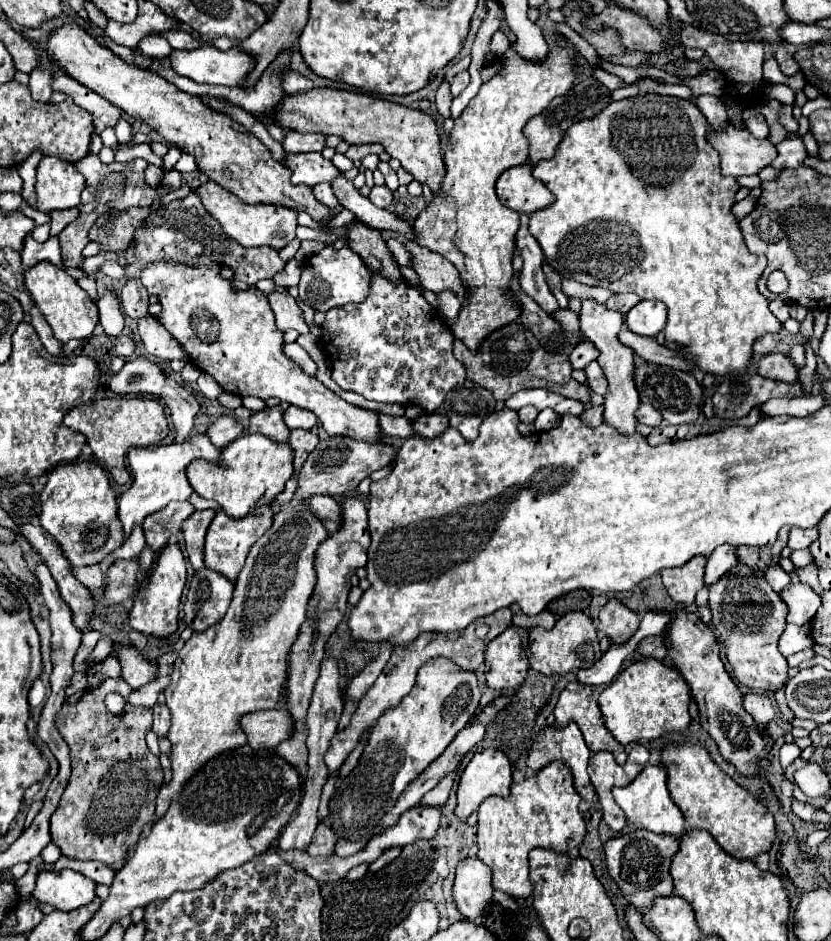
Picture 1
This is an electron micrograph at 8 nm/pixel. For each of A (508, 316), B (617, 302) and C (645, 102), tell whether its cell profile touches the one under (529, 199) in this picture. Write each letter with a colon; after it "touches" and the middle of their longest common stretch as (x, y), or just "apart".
A: touches (498, 195)
B: apart
C: touches (546, 188)

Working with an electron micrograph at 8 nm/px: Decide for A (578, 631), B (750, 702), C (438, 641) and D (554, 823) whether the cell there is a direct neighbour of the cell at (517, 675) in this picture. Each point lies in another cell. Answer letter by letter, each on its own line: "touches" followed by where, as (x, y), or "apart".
A: touches (528, 637)
B: apart
C: touches (492, 639)
D: apart

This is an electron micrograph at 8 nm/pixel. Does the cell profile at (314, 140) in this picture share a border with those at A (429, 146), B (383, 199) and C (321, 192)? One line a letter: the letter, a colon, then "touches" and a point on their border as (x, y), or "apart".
A: touches (306, 132)
B: apart
C: apart

